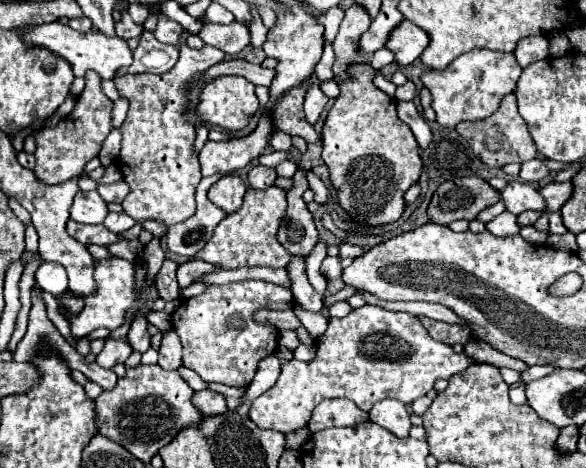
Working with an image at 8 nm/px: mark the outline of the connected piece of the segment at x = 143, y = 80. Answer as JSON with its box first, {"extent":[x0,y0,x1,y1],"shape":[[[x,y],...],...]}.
{"extent":[114,45,224,225],"shape":[[[204,45],[202,49],[180,47],[180,59],[162,75],[124,75],[114,77],[114,83],[122,97],[130,99],[130,111],[122,125],[122,151],[118,155],[118,167],[124,181],[130,185],[130,193],[124,199],[124,211],[136,221],[158,219],[166,225],[180,223],[194,215],[196,201],[194,191],[200,183],[200,163],[194,155],[196,131],[184,117],[186,109],[186,83],[194,81],[202,71],[220,63],[224,51]]]}

